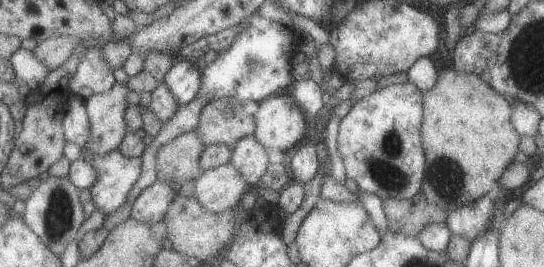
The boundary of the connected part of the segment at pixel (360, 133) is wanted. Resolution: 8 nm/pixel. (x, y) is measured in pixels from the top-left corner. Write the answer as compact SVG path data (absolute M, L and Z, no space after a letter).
M410 80L379 89L361 99L342 119L339 129L339 150L347 176L355 179L360 189L385 201L417 196L427 168L422 122L422 90Z

